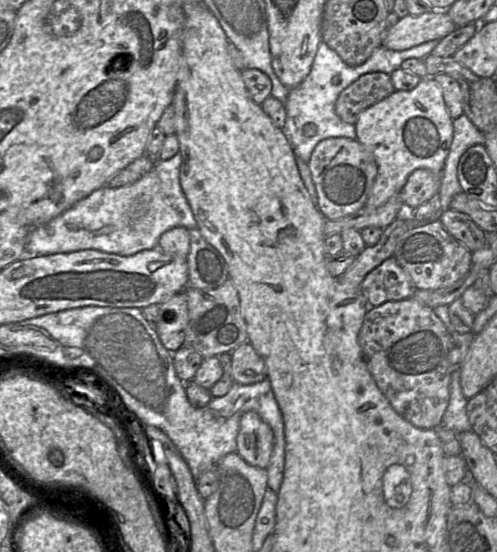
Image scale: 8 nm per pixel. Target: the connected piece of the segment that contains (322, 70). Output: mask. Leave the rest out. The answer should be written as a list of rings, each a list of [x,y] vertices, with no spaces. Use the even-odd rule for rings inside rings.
[[[431,40],[402,51],[393,51],[380,46],[372,52],[371,56],[364,63],[353,67],[347,65],[334,50],[332,50],[326,43],[321,41],[318,46],[308,76],[298,86],[289,89],[289,94],[285,103],[286,121],[284,127],[281,130],[283,131],[285,137],[291,144],[295,157],[298,157],[302,159],[304,162],[308,163],[315,146],[320,141],[327,138],[344,137],[355,140],[355,125],[344,123],[335,113],[335,103],[339,94],[350,84],[356,81],[360,76],[366,73],[382,72],[390,75],[394,70],[400,68],[402,62],[406,59],[424,59],[425,57],[431,54],[432,50],[437,46],[438,42],[439,40]],[[307,123],[316,124],[316,133],[311,137],[304,136],[302,132],[303,126]]]

